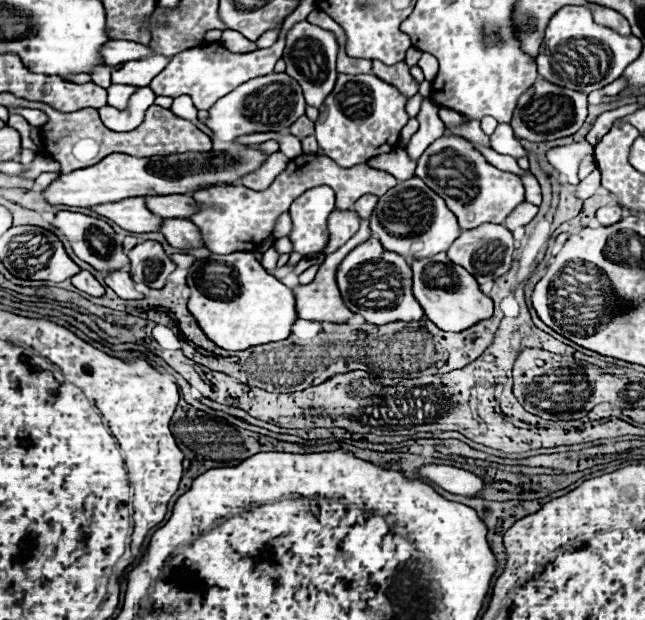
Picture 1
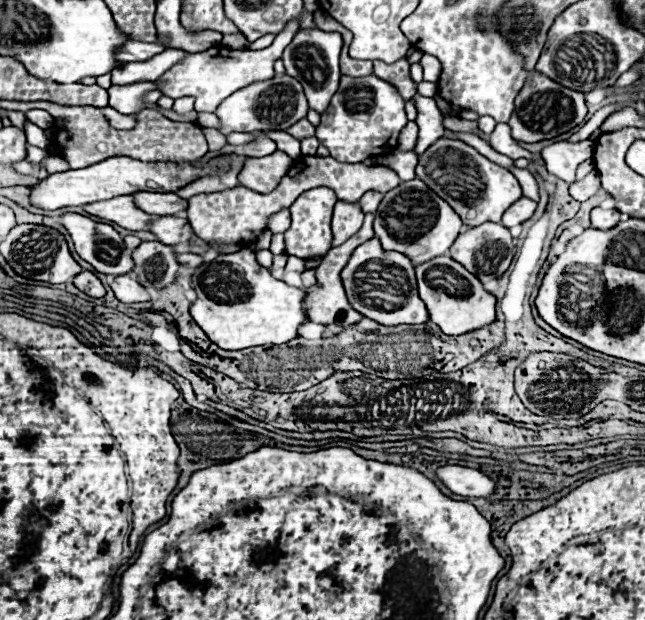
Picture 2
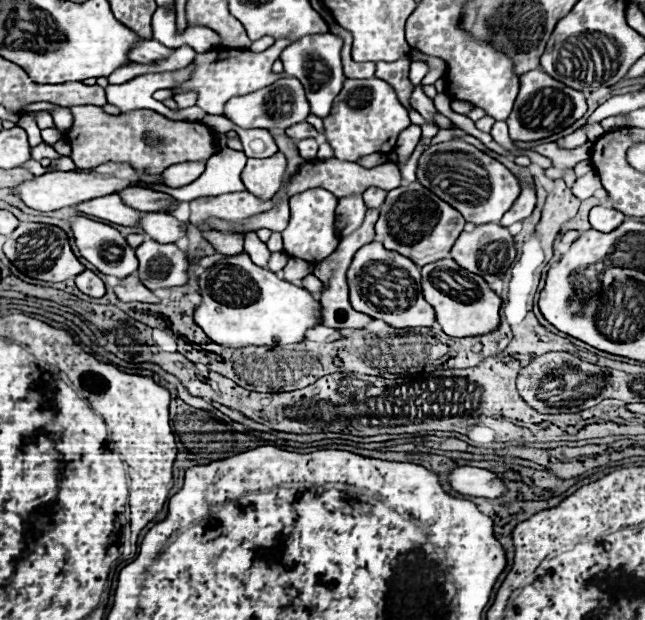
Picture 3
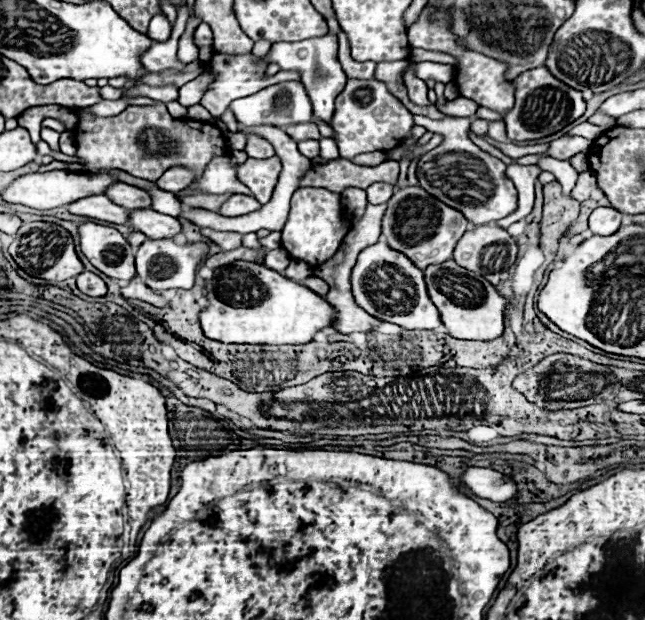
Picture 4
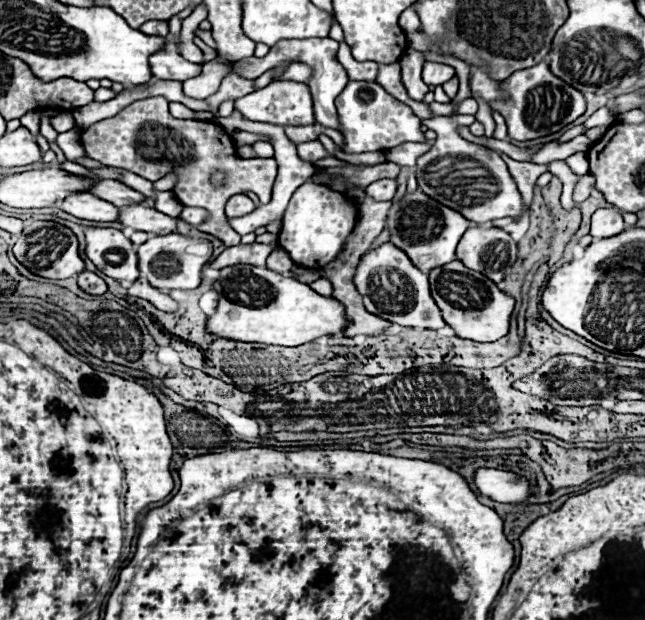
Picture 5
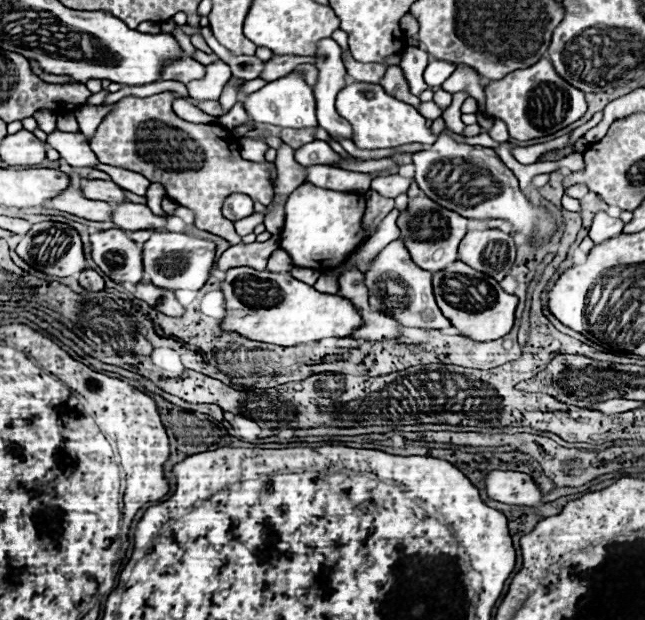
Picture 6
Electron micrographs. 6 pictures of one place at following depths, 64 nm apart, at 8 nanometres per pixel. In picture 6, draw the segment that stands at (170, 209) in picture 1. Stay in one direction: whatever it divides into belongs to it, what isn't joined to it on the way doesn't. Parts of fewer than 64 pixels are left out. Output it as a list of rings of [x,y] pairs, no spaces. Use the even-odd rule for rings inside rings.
[[[86,180],[84,186],[80,188],[82,196],[90,198],[90,200],[102,200],[108,204],[120,204],[124,202],[124,190],[114,184],[114,182],[106,182],[106,180]]]

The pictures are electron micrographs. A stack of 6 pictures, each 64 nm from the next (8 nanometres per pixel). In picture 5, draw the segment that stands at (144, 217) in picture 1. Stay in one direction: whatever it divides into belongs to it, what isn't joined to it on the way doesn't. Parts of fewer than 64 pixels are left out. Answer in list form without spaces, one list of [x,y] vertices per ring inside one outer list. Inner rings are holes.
[[[76,192],[74,196],[68,196],[66,200],[60,200],[54,206],[76,218],[84,218],[84,220],[92,220],[92,222],[118,220],[118,208],[114,204],[100,200],[88,192]]]

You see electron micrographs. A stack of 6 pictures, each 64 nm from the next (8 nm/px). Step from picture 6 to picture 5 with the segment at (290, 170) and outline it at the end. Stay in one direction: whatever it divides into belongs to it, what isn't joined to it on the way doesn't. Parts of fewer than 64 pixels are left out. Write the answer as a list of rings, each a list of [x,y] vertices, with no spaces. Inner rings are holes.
[[[234,110],[232,115],[229,117],[218,117],[216,119],[216,124],[217,123],[222,126],[227,133],[239,130],[269,137],[274,148],[274,158],[278,164],[278,173],[276,176],[276,182],[274,182],[274,194],[272,194],[270,204],[256,208],[250,216],[228,220],[228,222],[230,222],[230,226],[232,226],[232,228],[234,228],[240,236],[244,236],[244,234],[254,232],[254,230],[256,230],[256,228],[260,228],[260,226],[270,224],[272,220],[282,218],[282,214],[284,214],[284,210],[286,210],[286,206],[288,206],[288,200],[290,200],[290,196],[294,194],[294,190],[296,190],[300,184],[304,184],[304,182],[306,182],[306,180],[314,174],[314,170],[316,170],[316,168],[314,168],[312,164],[308,164],[308,162],[304,162],[304,160],[300,160],[300,158],[298,158],[298,154],[296,154],[296,146],[294,146],[294,144],[286,138],[282,126],[261,122],[259,124],[258,122],[248,121],[237,110]]]

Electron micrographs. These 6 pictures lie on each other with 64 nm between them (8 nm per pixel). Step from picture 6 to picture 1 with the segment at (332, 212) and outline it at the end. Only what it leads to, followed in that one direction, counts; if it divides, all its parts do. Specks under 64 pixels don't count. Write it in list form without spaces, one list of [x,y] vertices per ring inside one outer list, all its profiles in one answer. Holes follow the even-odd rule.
[[[316,186],[306,190],[290,206],[292,216],[292,252],[302,256],[324,252],[328,244],[328,216],[334,210],[334,190],[330,186]]]

